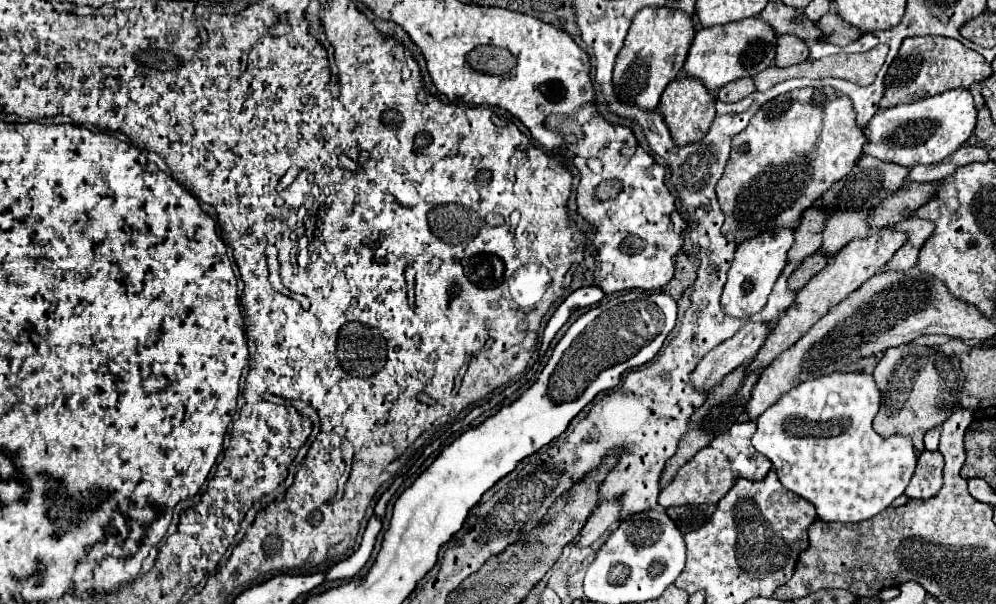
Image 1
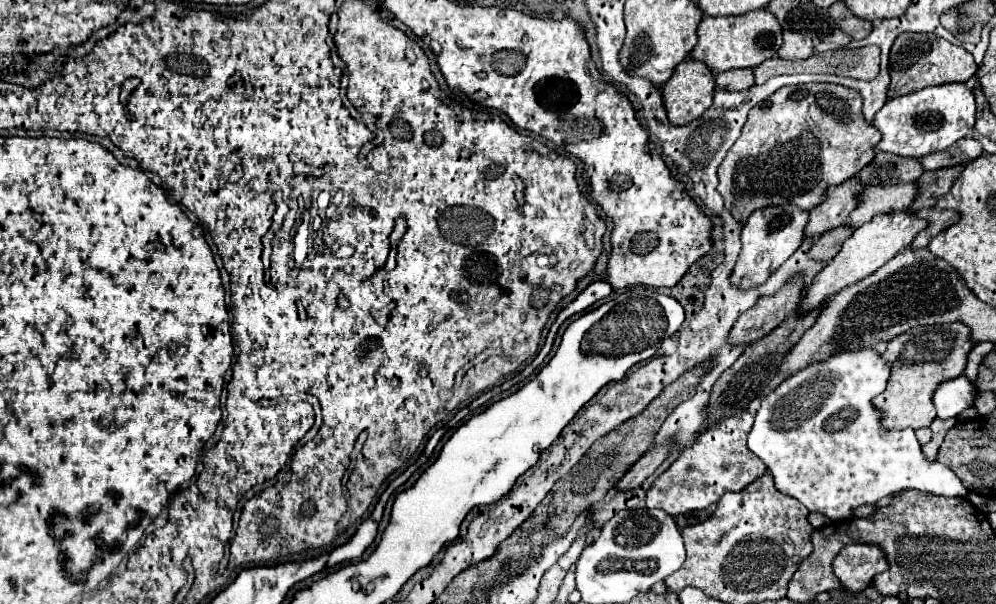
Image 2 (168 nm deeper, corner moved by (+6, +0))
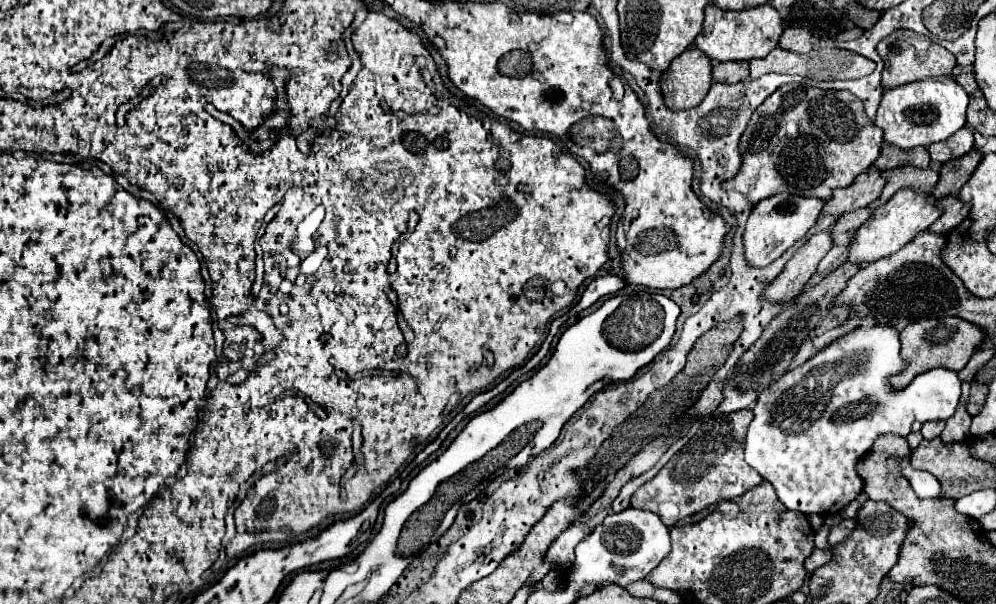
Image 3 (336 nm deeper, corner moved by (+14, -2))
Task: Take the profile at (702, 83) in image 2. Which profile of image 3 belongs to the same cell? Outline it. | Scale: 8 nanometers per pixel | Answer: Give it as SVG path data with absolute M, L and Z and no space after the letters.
M697 47L685 49L661 75L665 105L673 111L695 107L711 87L711 59Z

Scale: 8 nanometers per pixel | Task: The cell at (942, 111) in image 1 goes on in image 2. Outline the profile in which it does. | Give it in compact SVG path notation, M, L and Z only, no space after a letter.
M947 83L925 87L897 99L889 99L873 119L873 127L881 133L879 151L899 157L925 157L935 151L945 151L955 141L963 139L975 123L975 97L963 83Z

